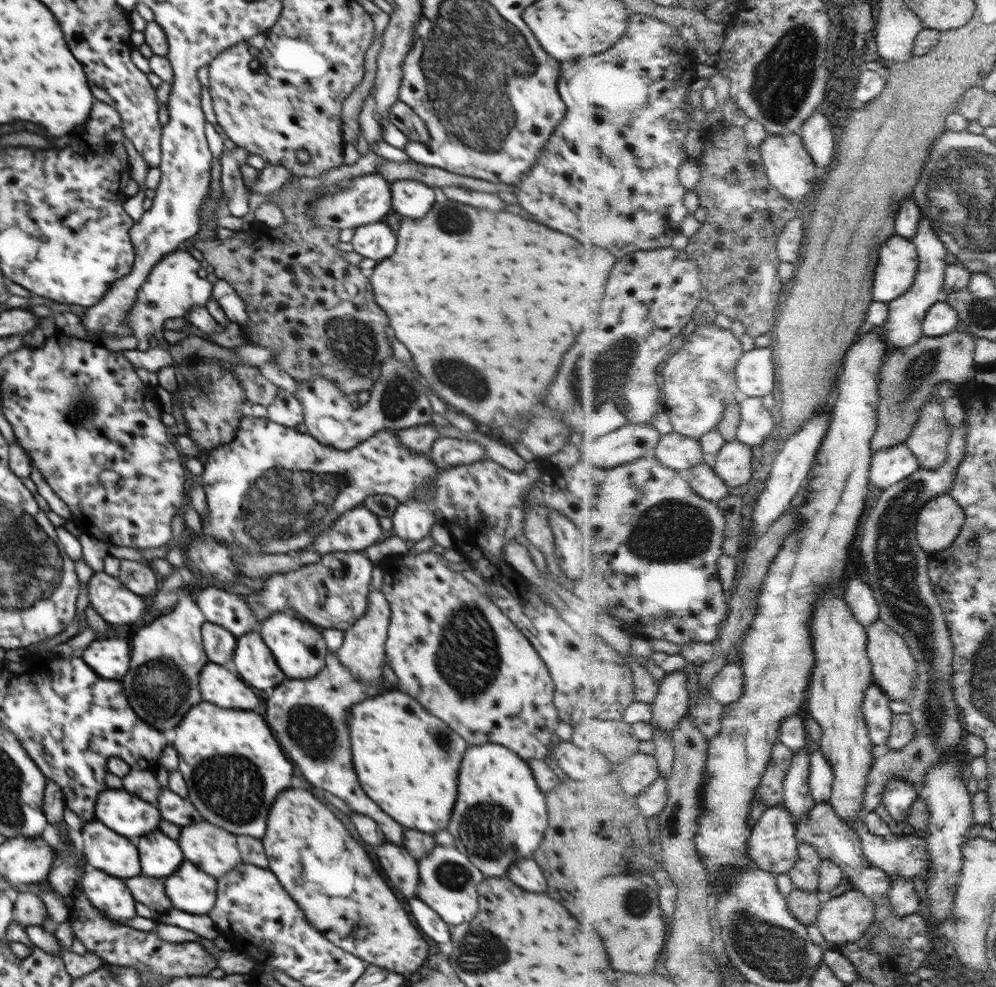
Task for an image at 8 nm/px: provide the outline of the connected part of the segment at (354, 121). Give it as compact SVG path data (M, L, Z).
M381 37L374 38L365 54L365 74L361 84L344 99L342 112L341 133L343 142L357 144L357 138L361 132L359 118L362 108L364 108L365 98L370 94L377 72L377 56L382 52Z

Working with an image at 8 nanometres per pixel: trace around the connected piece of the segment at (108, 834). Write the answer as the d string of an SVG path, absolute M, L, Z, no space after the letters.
M92 822L82 828L84 856L92 868L104 870L112 876L132 878L142 874L136 846L116 832L108 830L102 822Z

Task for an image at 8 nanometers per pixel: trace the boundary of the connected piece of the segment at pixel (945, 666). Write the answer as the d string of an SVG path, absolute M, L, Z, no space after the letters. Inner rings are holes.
M966 420L964 425L953 432L949 459L944 467L936 470L921 468L910 478L887 488L878 506L872 510L870 520L868 516L865 517L864 540L862 540L864 564L868 568L868 582L872 585L876 599L884 610L881 612L881 619L906 637L921 666L919 683L910 701L912 705L910 713L917 728L916 740L908 743L906 748L894 752L888 752L887 748L880 745L875 747L877 760L869 778L865 816L875 812L876 808L884 803L883 797L892 779L900 776L915 786L922 786L935 766L947 760L949 754L955 754L964 748L967 733L964 734L965 723L963 716L960 715L962 708L955 692L955 642L945 609L930 578L930 566L934 556L921 545L918 526L926 503L938 495L950 493L955 486L957 476L961 472L961 464L965 460L968 443L969 422Z

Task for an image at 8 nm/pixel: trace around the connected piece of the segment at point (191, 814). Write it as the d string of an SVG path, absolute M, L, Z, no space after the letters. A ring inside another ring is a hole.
M164 787L160 791L157 807L161 812L161 818L185 827L203 820L200 812L194 808L189 799L181 799L176 793Z

